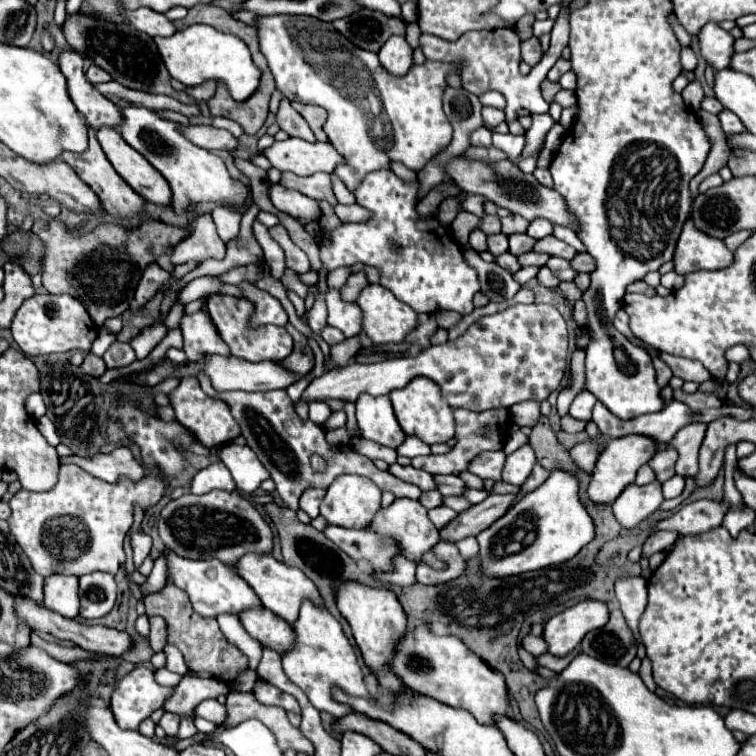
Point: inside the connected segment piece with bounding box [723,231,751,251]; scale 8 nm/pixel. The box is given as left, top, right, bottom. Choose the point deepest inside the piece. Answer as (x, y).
(733, 241)

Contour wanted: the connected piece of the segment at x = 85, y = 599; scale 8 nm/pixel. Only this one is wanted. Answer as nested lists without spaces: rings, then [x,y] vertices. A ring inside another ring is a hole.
[[[89,573],[79,579],[81,583],[81,619],[97,619],[107,615],[117,599],[115,579],[111,573]]]

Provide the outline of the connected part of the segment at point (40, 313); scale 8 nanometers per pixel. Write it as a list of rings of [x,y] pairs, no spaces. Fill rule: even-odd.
[[[33,295],[25,299],[11,323],[13,339],[27,355],[47,355],[63,351],[89,351],[97,337],[97,325],[91,321],[85,307],[71,295]]]

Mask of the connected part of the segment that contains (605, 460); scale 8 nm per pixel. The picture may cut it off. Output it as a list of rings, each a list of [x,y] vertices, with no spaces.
[[[627,435],[627,437],[611,439],[611,443],[599,455],[597,465],[593,469],[591,483],[589,483],[589,489],[587,489],[589,499],[593,503],[613,503],[613,499],[617,499],[617,495],[621,495],[621,491],[629,483],[635,481],[637,469],[641,465],[645,465],[655,455],[655,447],[657,447],[657,443],[649,437],[643,437],[643,435]]]

